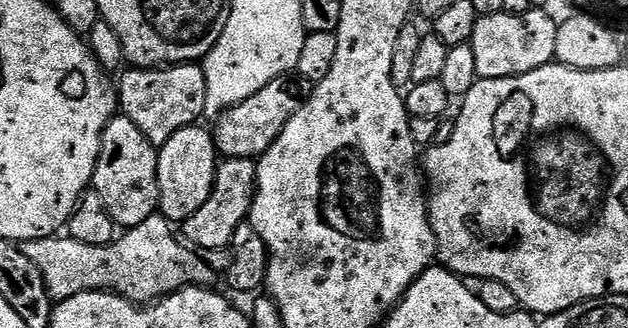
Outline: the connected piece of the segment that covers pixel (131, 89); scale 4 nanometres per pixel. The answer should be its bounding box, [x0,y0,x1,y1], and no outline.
[116,62,208,149]

